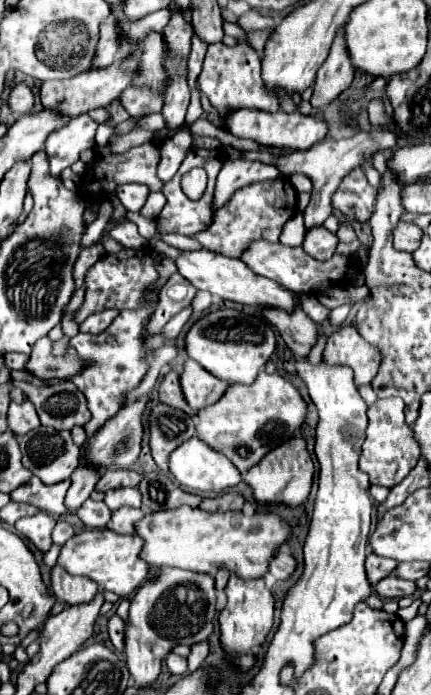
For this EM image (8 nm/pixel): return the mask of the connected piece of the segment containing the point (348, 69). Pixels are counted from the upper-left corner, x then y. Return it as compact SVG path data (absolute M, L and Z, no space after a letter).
M340 28L336 32L327 59L316 74L311 105L320 108L330 104L342 90L350 86L352 78L354 78L354 68L350 64L348 48L344 42L344 28Z

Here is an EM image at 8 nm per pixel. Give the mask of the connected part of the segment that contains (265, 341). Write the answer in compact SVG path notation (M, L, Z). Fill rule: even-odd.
M216 310L208 312L192 324L186 332L186 354L196 360L202 368L226 382L252 384L258 370L268 362L276 348L274 330L262 314L252 314L244 310Z

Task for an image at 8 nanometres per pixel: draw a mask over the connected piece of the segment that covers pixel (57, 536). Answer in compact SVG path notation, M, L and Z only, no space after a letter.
M58 520L56 526L54 526L54 532L52 532L52 540L54 540L56 544L66 544L72 536L74 536L74 528L72 528L68 522Z

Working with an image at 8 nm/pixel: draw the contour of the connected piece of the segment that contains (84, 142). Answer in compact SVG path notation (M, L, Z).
M82 114L46 138L44 152L50 160L52 176L58 176L64 168L78 162L82 150L94 148L96 128L98 124L88 114Z

